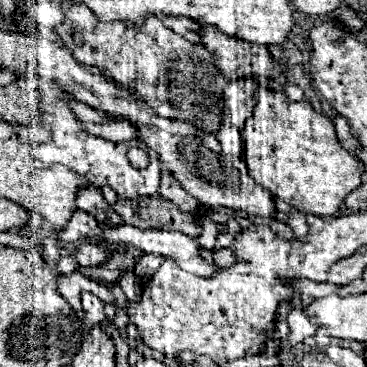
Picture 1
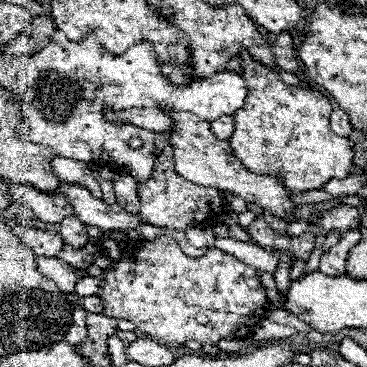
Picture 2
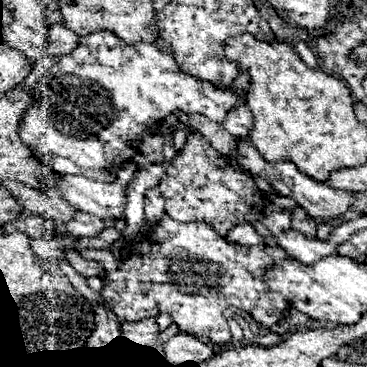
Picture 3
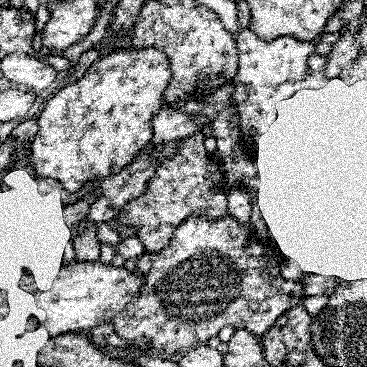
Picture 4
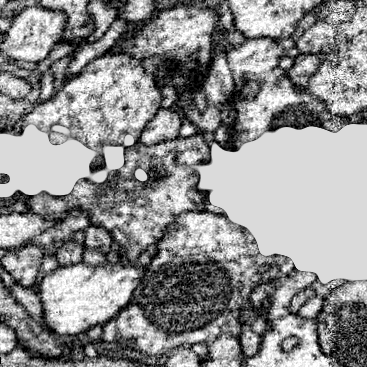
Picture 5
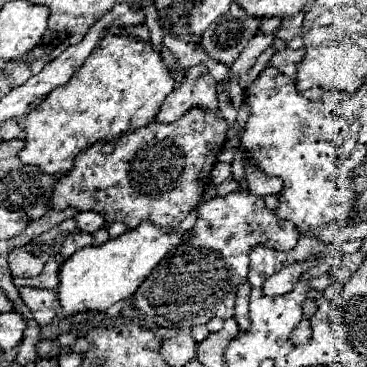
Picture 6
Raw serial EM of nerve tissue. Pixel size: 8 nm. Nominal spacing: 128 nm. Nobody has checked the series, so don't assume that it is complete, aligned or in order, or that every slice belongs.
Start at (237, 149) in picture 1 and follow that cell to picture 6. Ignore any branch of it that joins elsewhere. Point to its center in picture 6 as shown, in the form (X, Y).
(198, 90)

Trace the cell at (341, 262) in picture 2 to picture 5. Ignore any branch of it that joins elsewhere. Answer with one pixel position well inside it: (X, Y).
(24, 265)

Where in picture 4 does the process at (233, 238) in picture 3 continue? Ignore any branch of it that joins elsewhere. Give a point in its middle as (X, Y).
(130, 247)

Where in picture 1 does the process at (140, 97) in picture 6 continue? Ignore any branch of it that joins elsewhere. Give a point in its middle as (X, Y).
(292, 151)

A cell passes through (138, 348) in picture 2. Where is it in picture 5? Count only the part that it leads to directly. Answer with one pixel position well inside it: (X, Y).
(183, 363)

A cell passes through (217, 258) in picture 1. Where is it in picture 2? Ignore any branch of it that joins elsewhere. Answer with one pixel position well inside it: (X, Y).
(248, 253)

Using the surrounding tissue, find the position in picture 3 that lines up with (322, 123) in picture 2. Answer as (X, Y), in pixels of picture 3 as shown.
(342, 115)

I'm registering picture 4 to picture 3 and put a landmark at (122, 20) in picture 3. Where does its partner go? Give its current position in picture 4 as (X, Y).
(271, 36)

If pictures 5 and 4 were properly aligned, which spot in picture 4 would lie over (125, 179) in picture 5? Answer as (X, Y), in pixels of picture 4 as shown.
(140, 169)

